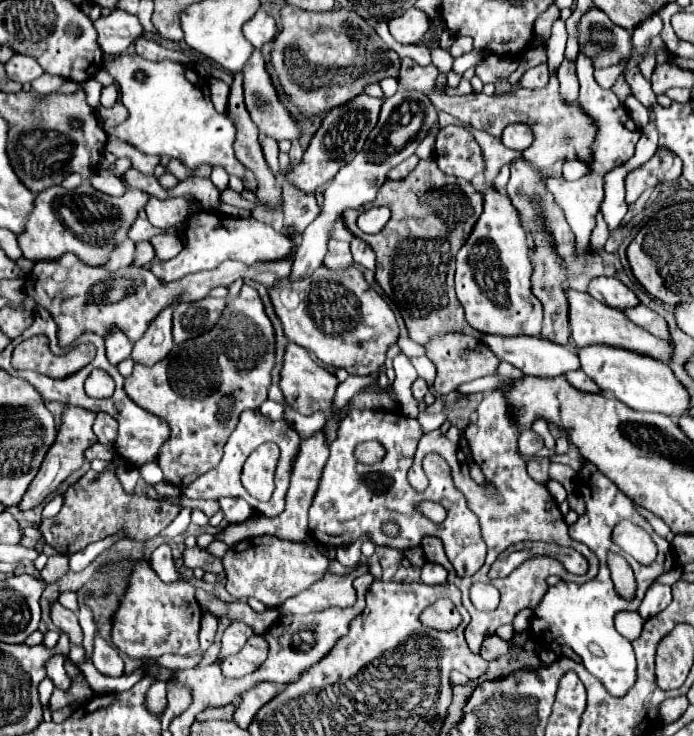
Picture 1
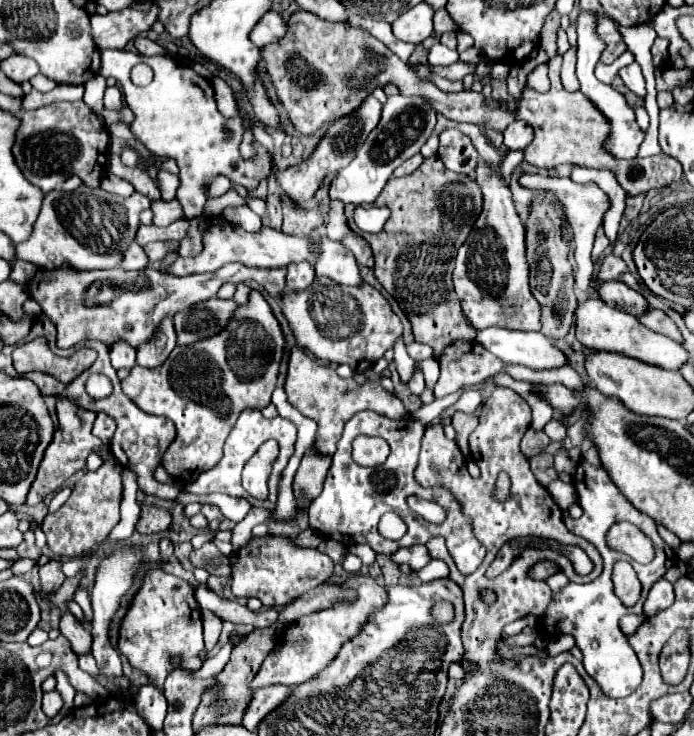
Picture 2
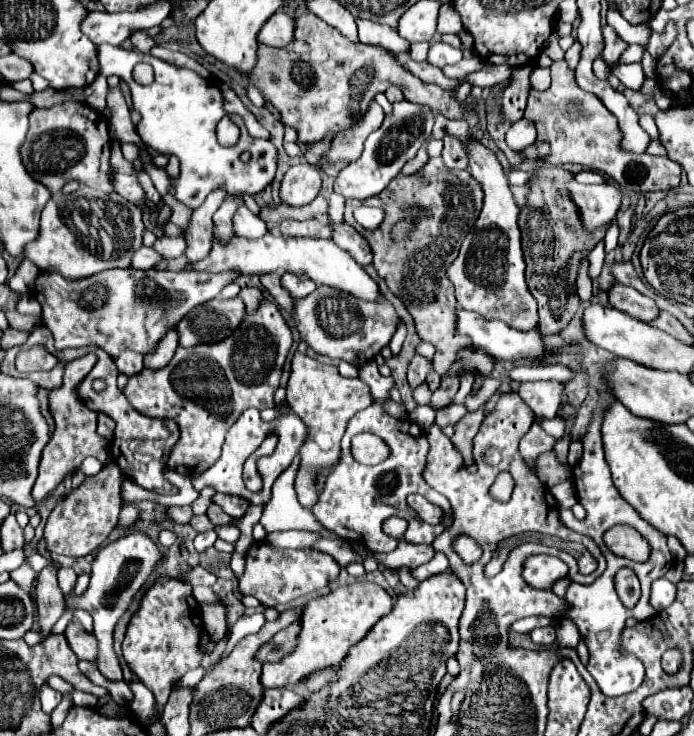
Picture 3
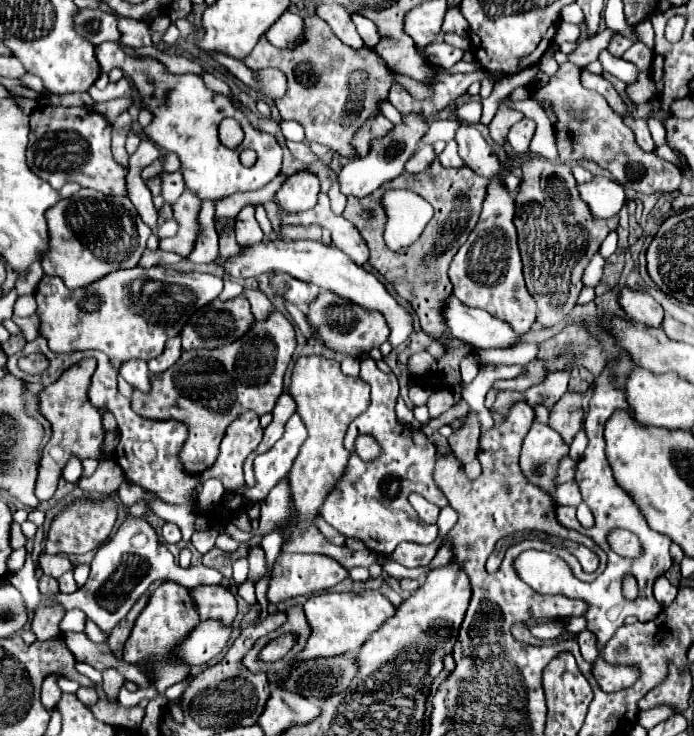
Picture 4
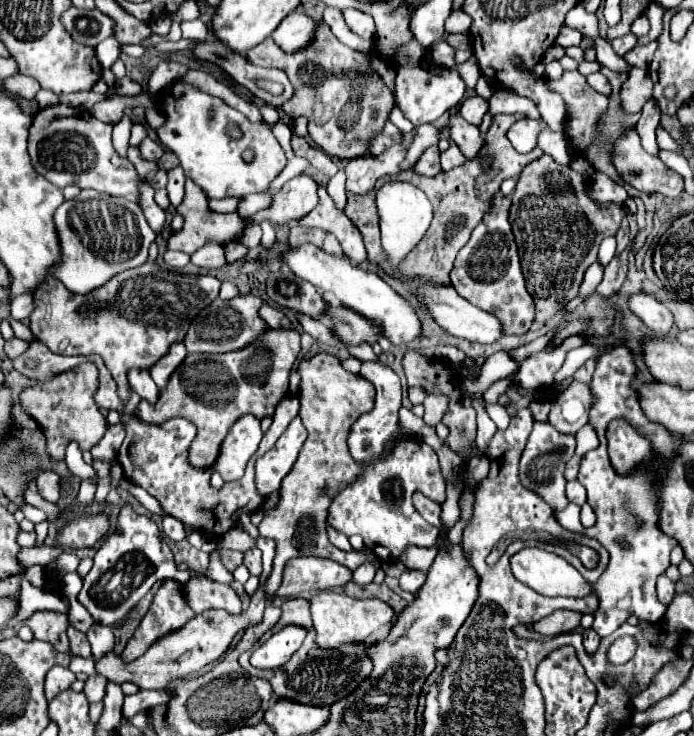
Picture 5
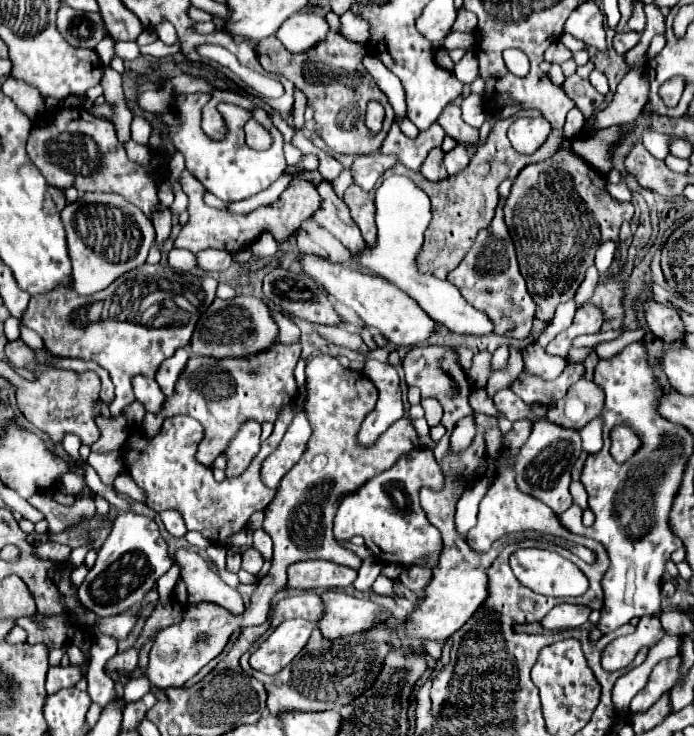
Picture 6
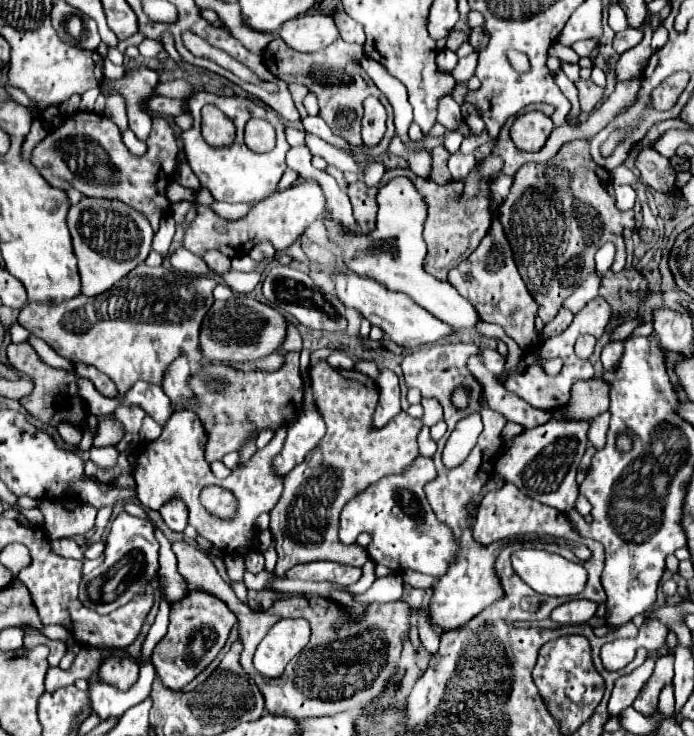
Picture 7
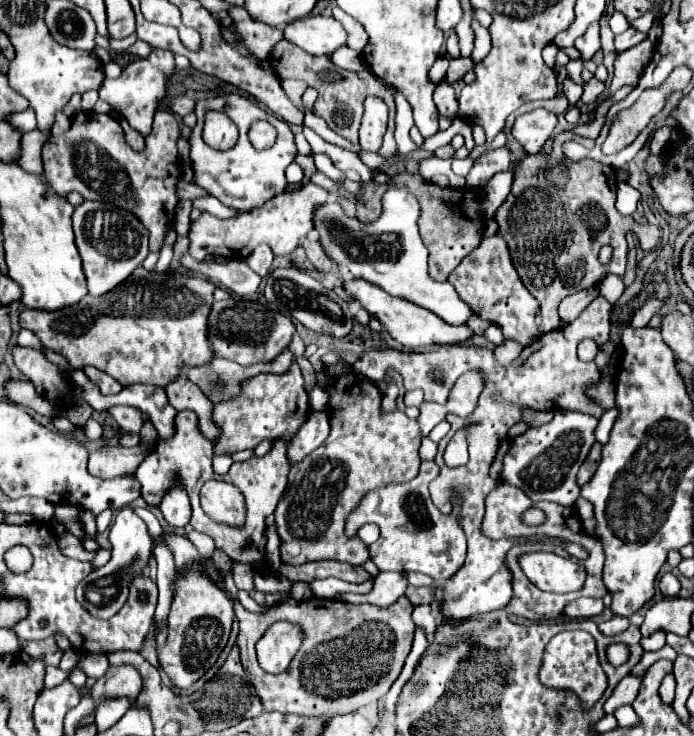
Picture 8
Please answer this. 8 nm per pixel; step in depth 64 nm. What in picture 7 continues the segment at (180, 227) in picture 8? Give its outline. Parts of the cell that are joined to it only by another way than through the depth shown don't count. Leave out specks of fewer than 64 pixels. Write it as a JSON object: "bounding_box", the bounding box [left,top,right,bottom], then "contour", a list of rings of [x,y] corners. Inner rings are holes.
{"bounding_box":[152,200,192,258],"contour":[[[182,200],[182,202],[172,204],[172,218],[176,220],[176,224],[184,224],[186,212],[188,212],[190,208],[192,208],[192,202],[188,202],[188,200]],[[164,216],[164,218],[162,218],[162,224],[160,224],[160,230],[156,232],[154,242],[152,242],[152,248],[154,248],[156,252],[160,252],[162,258],[166,258],[166,256],[170,254],[170,244],[172,244],[174,232],[176,232],[174,220],[172,220],[170,216]]]}

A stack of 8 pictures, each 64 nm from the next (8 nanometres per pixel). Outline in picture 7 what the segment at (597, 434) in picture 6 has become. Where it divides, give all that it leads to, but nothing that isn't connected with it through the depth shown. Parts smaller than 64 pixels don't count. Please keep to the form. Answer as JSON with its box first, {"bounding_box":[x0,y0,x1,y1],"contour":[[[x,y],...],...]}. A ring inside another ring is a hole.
{"bounding_box":[588,412,608,450],"contour":[[[608,412],[600,414],[598,418],[592,420],[592,426],[590,426],[590,432],[588,432],[588,438],[590,438],[590,444],[596,446],[598,450],[606,444],[606,432],[608,432]]]}

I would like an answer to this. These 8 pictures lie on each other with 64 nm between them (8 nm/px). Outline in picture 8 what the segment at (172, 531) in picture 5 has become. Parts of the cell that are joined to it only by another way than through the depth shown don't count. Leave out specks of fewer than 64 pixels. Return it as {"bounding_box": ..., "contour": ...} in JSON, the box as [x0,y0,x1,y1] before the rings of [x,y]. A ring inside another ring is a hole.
{"bounding_box":[160,480,192,526],"contour":[[[176,480],[176,484],[164,494],[162,502],[160,502],[160,510],[164,514],[164,518],[168,520],[168,524],[172,526],[186,526],[190,522],[190,514],[192,514],[192,506],[188,500],[188,494],[184,492],[184,486]]]}

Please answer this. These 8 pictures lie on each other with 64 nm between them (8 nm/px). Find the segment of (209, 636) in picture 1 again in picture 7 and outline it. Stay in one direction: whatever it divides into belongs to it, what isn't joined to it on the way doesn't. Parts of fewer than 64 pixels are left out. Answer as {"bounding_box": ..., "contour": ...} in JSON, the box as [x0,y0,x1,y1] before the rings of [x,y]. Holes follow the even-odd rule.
{"bounding_box":[172,540,412,718],"contour":[[[182,540],[172,542],[172,550],[178,558],[178,572],[186,578],[188,588],[200,588],[214,596],[218,596],[222,602],[228,604],[228,608],[236,614],[240,622],[240,640],[242,640],[242,654],[240,664],[244,672],[256,682],[260,688],[266,710],[276,716],[290,716],[290,718],[312,718],[312,716],[334,716],[340,712],[350,712],[354,708],[362,708],[376,700],[392,682],[400,668],[400,654],[404,640],[408,640],[410,634],[410,616],[412,608],[404,602],[392,602],[392,604],[370,604],[366,608],[364,620],[356,620],[356,624],[340,626],[340,620],[344,618],[344,608],[336,608],[332,600],[316,596],[316,594],[300,594],[300,596],[286,596],[276,600],[268,610],[252,610],[244,606],[230,584],[226,584],[220,574],[216,572],[214,562],[208,558],[208,554],[200,552],[194,544]],[[282,618],[304,618],[310,622],[310,642],[306,648],[292,660],[292,664],[286,668],[286,672],[278,678],[266,678],[256,672],[252,664],[252,656],[256,646],[260,644],[260,638],[266,636],[270,626]]]}

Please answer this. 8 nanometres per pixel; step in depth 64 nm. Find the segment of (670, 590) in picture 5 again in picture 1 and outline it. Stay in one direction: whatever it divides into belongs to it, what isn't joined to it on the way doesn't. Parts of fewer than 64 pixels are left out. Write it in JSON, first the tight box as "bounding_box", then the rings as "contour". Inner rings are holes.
{"bounding_box":[638,582,672,620],"contour":[[[654,582],[654,584],[648,588],[648,592],[646,592],[646,596],[644,596],[644,600],[642,600],[638,612],[640,612],[640,616],[642,616],[644,620],[648,620],[650,616],[656,616],[658,612],[662,612],[670,602],[672,602],[670,586],[660,584],[660,582]]]}

